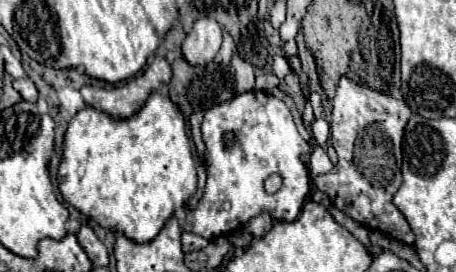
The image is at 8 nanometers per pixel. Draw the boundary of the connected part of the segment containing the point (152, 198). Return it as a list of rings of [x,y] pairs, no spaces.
[[[153,92],[145,106],[127,120],[115,120],[93,108],[79,110],[65,132],[63,160],[59,164],[57,184],[63,198],[79,212],[93,218],[99,226],[121,232],[137,244],[147,244],[161,232],[175,210],[183,208],[197,190],[197,168],[181,110],[159,92]]]

